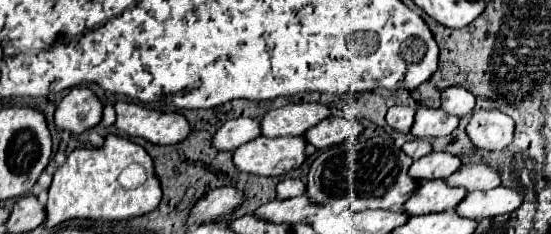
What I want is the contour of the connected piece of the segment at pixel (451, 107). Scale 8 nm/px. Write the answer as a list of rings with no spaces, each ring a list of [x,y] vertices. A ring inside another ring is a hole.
[[[451,86],[441,94],[441,108],[447,114],[453,114],[457,118],[463,118],[465,114],[471,114],[475,108],[475,96],[461,88],[461,86]]]

